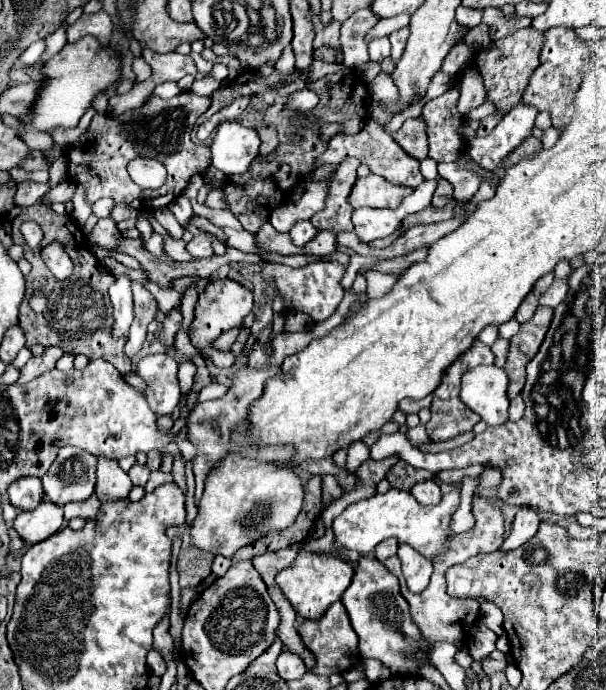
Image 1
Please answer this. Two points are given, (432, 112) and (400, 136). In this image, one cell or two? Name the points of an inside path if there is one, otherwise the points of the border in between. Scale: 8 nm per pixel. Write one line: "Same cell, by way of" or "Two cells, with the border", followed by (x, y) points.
Two cells, with the border (421, 117), (425, 120), (427, 128), (426, 131), (429, 143), (428, 159)

